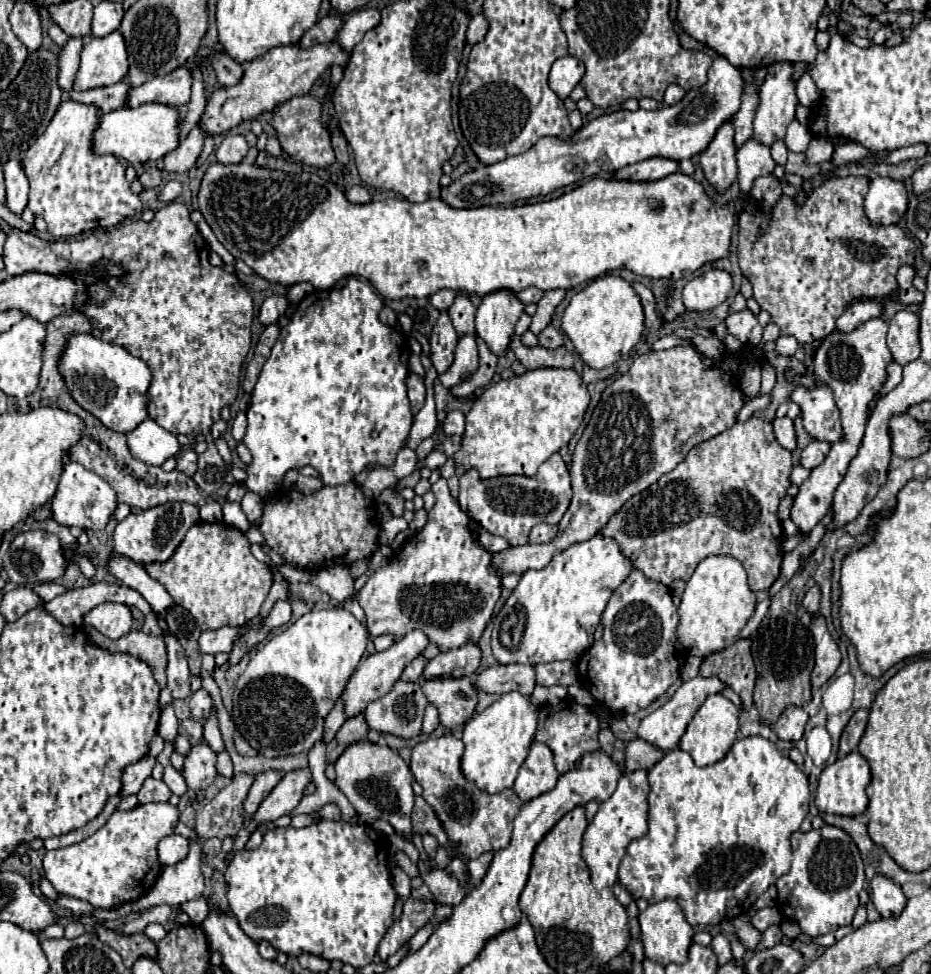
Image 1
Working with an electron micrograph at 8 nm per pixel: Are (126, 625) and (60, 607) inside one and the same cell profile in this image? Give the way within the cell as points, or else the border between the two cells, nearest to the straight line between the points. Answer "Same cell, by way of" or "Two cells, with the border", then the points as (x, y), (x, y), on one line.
Two cells, with the border (84, 625), (85, 614), (90, 613), (90, 611), (92, 611), (94, 607), (97, 607), (102, 603), (120, 602), (121, 604), (129, 606)

